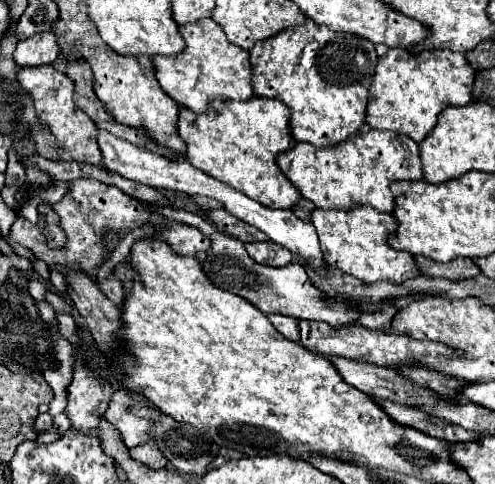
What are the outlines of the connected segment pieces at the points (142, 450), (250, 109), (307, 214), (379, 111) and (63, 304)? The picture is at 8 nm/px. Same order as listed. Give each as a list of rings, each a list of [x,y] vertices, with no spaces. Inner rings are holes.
[[[146,442],[146,446],[136,446],[130,450],[130,454],[150,468],[164,468],[168,464],[166,456],[162,454],[162,450],[158,450],[158,446],[154,446],[154,442]]]
[[[254,96],[246,102],[218,102],[218,104],[214,104],[212,114],[198,114],[198,116],[194,112],[182,108],[180,118],[178,118],[178,132],[188,146],[186,160],[192,166],[204,170],[206,174],[214,176],[220,182],[226,182],[228,186],[244,192],[248,198],[252,198],[264,206],[270,206],[270,208],[286,208],[286,210],[292,208],[294,202],[298,202],[302,198],[302,194],[296,190],[296,186],[286,178],[286,174],[282,174],[282,170],[276,164],[278,154],[284,154],[296,146],[296,140],[290,134],[290,110],[280,100],[268,100],[268,98]]]
[[[302,198],[302,200],[298,202],[298,206],[294,206],[292,210],[294,210],[294,214],[296,214],[298,218],[302,218],[302,220],[308,220],[308,222],[310,222],[314,208],[316,208],[316,206],[314,206],[314,202],[310,202],[310,200]]]
[[[392,48],[384,56],[378,58],[374,84],[370,86],[368,96],[368,108],[366,108],[366,124],[370,128],[384,128],[394,130],[398,134],[406,134],[414,142],[422,142],[430,130],[434,130],[438,116],[442,110],[450,106],[466,106],[472,102],[470,90],[474,88],[474,74],[476,70],[468,64],[466,56],[462,52],[450,52],[450,50],[424,50],[420,54],[412,54],[404,48]]]
[[[48,292],[48,294],[46,294],[46,300],[48,300],[48,304],[50,304],[56,312],[72,314],[72,304],[66,302],[62,296],[58,296],[58,294],[54,294],[54,292]]]

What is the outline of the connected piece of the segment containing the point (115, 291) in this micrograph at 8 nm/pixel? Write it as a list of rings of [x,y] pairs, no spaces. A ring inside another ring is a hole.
[[[110,274],[104,282],[98,282],[98,286],[100,286],[100,290],[104,292],[106,298],[110,298],[114,304],[118,304],[122,308],[122,302],[124,302],[126,294],[124,294],[124,288],[114,274]]]

